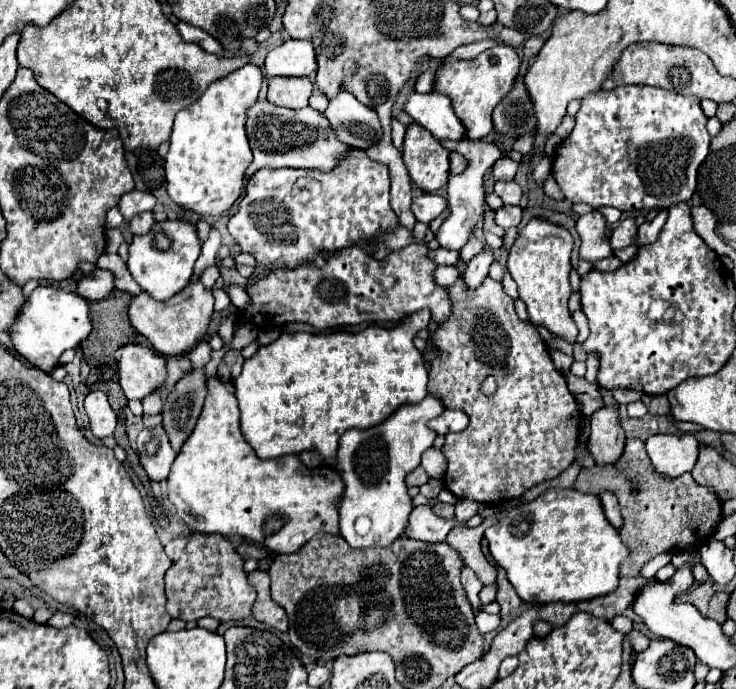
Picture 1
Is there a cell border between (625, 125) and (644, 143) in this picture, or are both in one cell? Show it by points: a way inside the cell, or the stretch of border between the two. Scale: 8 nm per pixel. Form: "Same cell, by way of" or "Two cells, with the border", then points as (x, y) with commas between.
Same cell, by way of (636, 125)

